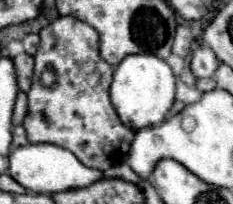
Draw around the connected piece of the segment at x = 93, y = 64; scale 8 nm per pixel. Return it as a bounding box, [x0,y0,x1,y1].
[24,17,134,171]

